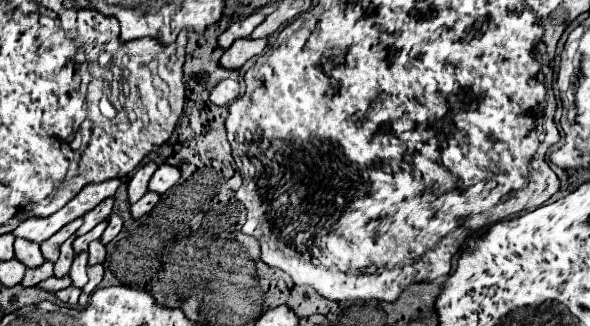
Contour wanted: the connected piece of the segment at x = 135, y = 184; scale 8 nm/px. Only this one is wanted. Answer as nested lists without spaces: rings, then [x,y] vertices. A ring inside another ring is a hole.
[[[147,162],[143,168],[139,168],[133,178],[129,180],[127,184],[127,194],[129,194],[129,204],[135,204],[145,192],[147,192],[147,184],[149,184],[149,178],[153,176],[153,172],[157,170],[157,164],[153,162]]]

